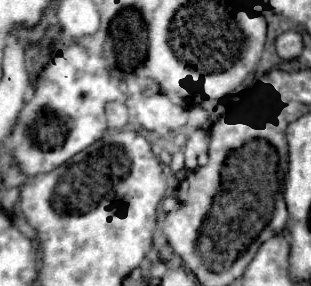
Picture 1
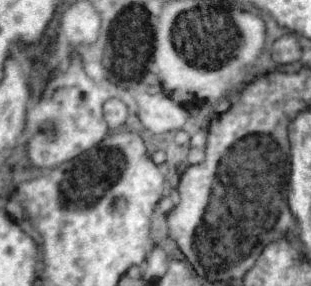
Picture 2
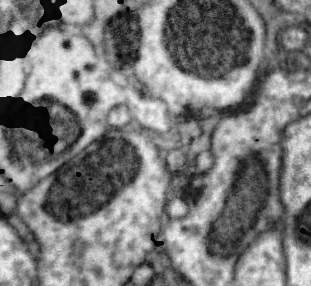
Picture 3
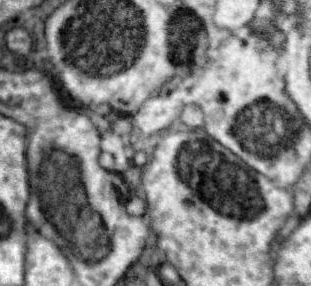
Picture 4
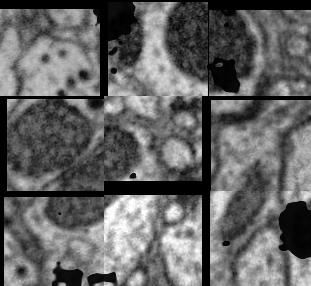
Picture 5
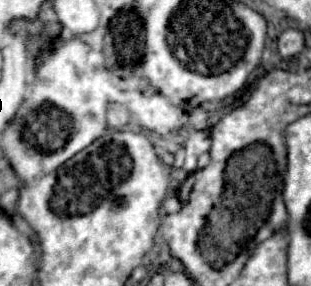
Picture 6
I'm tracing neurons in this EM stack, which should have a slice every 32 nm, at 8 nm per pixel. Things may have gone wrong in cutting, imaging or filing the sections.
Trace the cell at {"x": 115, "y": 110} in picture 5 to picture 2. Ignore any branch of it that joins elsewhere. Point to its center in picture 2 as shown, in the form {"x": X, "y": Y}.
{"x": 116, "y": 112}

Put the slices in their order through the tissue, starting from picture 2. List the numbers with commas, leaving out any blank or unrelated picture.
2, 1, 6, 4, 3, 5

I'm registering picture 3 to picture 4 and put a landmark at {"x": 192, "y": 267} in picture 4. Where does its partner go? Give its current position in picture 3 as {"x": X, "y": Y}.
{"x": 118, "y": 267}

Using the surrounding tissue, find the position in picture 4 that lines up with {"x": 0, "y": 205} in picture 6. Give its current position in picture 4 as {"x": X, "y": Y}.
{"x": 310, "y": 205}

